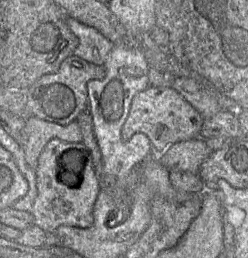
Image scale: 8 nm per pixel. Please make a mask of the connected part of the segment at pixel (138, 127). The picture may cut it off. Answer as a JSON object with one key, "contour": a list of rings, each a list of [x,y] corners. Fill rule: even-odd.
{"contour":[[[169,84],[150,86],[133,97],[129,114],[121,129],[121,137],[128,140],[137,132],[145,134],[151,142],[151,154],[157,158],[170,145],[199,137],[203,120],[196,109]]]}

